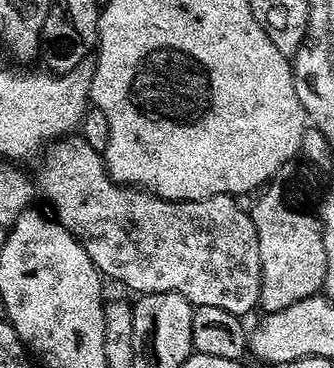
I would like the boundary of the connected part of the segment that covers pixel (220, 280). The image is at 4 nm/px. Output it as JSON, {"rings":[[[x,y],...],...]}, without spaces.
{"rings":[[[79,135],[60,138],[47,146],[43,157],[38,189],[48,200],[47,208],[54,214],[55,220],[66,227],[74,239],[78,239],[86,255],[90,255],[105,278],[121,281],[136,295],[181,293],[193,307],[209,305],[245,315],[259,306],[262,263],[258,255],[258,235],[251,212],[243,209],[235,196],[223,193],[201,201],[168,201],[139,187],[119,184],[108,174],[103,156]]]}

